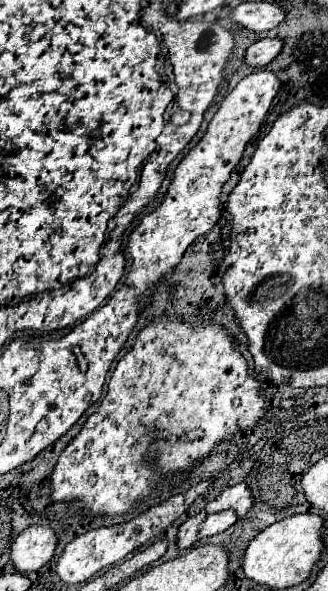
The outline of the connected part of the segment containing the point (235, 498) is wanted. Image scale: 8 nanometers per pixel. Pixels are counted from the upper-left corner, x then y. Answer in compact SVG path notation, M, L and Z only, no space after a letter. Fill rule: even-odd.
M238 483L234 487L228 487L220 497L216 497L214 501L210 501L206 505L208 513L218 513L218 511L226 511L226 509L234 509L236 517L244 517L246 511L252 507L252 495L250 489L244 483Z

